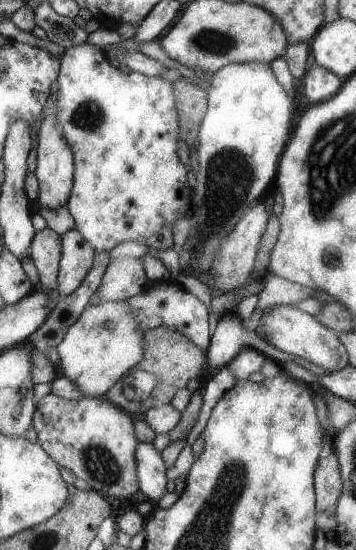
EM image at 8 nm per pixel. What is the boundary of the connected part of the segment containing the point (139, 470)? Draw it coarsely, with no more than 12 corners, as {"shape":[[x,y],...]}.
{"shape":[[153,442],[135,450],[139,489],[157,502],[167,493],[166,463]]}

